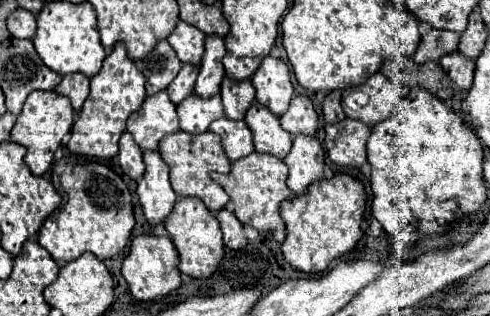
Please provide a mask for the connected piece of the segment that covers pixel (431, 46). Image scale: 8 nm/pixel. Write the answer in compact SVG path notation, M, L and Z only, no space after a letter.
M432 28L422 36L418 50L414 54L414 62L422 64L426 60L438 60L440 56L458 48L458 34L452 30L436 30Z

